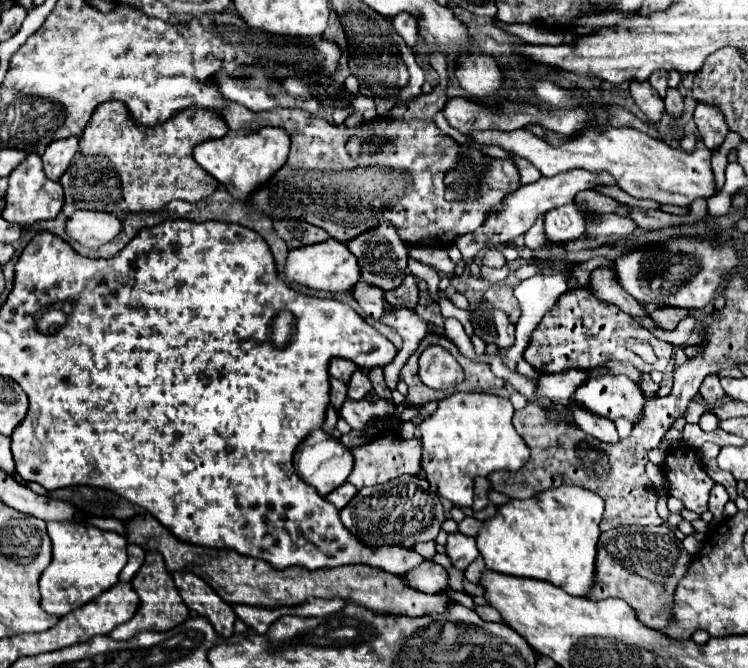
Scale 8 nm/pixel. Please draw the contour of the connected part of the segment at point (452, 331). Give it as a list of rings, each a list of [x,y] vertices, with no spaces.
[[[446,318],[444,332],[458,346],[458,350],[460,350],[462,356],[466,356],[466,358],[474,356],[474,348],[472,348],[472,342],[470,342],[470,336],[464,332],[462,324],[456,318]]]

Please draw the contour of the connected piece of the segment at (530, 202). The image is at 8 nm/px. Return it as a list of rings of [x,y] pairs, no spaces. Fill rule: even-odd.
[[[572,170],[572,172],[562,172],[562,174],[556,174],[552,178],[546,178],[542,176],[538,182],[532,182],[532,184],[524,184],[520,186],[518,190],[510,192],[504,200],[502,200],[502,210],[494,210],[494,212],[488,212],[482,228],[478,232],[472,232],[472,234],[460,234],[456,236],[454,244],[461,250],[463,261],[466,265],[470,266],[474,262],[474,257],[480,250],[484,248],[500,248],[504,246],[506,242],[526,234],[536,218],[552,208],[558,208],[558,206],[564,206],[568,202],[574,200],[576,192],[580,190],[586,190],[586,188],[594,188],[596,184],[616,184],[612,180],[612,176],[608,176],[608,172],[598,172],[598,174],[592,174],[592,172],[580,172],[580,170]]]

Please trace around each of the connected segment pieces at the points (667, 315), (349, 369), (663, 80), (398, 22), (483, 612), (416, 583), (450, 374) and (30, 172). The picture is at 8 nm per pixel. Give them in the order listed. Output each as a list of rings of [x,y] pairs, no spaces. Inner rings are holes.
[[[660,306],[654,308],[650,312],[650,318],[654,322],[654,326],[662,328],[662,330],[674,330],[678,326],[678,322],[682,318],[686,318],[690,314],[688,308],[672,308],[672,306]]]
[[[332,358],[330,360],[330,376],[340,378],[342,382],[348,382],[356,370],[358,370],[358,366],[350,360],[344,360],[344,358]]]
[[[654,72],[650,78],[650,84],[658,90],[658,94],[664,98],[666,96],[666,90],[668,90],[668,72]]]
[[[396,16],[392,20],[392,28],[396,30],[396,34],[402,36],[402,40],[408,46],[414,46],[418,40],[418,32],[416,32],[416,20],[412,20],[412,16]]]
[[[476,606],[476,612],[486,622],[502,622],[504,624],[504,620],[500,618],[500,612],[496,608],[492,608],[492,606]]]
[[[422,562],[416,572],[406,576],[406,584],[412,584],[412,588],[426,594],[438,594],[448,588],[448,574],[436,562]]]
[[[430,344],[418,358],[420,380],[434,390],[456,388],[464,380],[464,372],[454,356],[436,344]]]
[[[38,154],[28,156],[10,176],[8,176],[8,192],[6,192],[6,208],[2,210],[2,218],[18,224],[18,226],[32,226],[42,220],[54,220],[64,204],[64,192],[60,182],[52,182],[46,178],[42,170],[42,158]]]

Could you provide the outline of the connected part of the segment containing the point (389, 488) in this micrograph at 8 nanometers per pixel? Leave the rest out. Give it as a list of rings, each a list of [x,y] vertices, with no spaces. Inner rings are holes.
[[[402,474],[386,484],[358,490],[358,494],[340,510],[340,520],[348,532],[368,548],[402,546],[412,550],[418,542],[436,540],[446,514],[436,490],[426,478]]]

